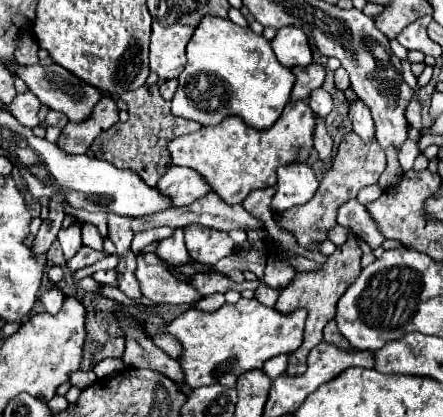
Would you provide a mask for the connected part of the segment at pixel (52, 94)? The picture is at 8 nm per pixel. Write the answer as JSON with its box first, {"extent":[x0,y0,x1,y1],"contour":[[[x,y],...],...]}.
{"extent":[19,64,101,122],"contour":[[[59,64],[53,66],[19,66],[19,78],[23,78],[23,82],[29,86],[29,90],[33,94],[37,94],[37,98],[53,110],[59,110],[63,114],[69,116],[71,122],[83,122],[93,114],[95,104],[101,100],[101,90],[95,90],[91,84],[83,82],[81,78],[75,78],[69,70],[61,68]]]}

